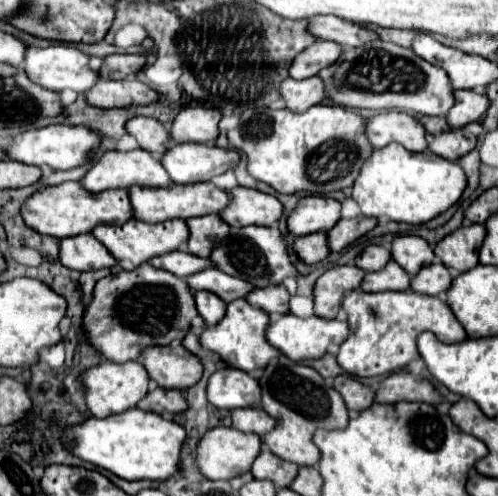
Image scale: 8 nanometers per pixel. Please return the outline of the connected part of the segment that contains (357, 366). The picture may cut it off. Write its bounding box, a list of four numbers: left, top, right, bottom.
[338,290,468,378]

